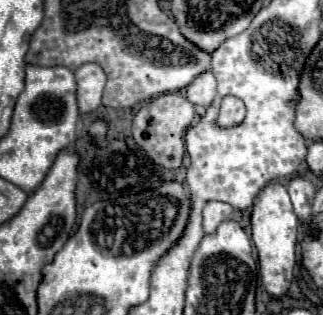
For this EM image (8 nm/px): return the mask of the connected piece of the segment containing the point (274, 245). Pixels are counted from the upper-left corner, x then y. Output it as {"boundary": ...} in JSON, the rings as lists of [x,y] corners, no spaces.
{"boundary":[[[279,182],[267,184],[259,196],[255,198],[251,212],[251,236],[259,254],[259,272],[265,290],[271,296],[281,296],[289,290],[289,282],[293,278],[295,268],[295,244],[297,244],[299,224],[293,216],[293,206],[287,194],[287,188]]]}

